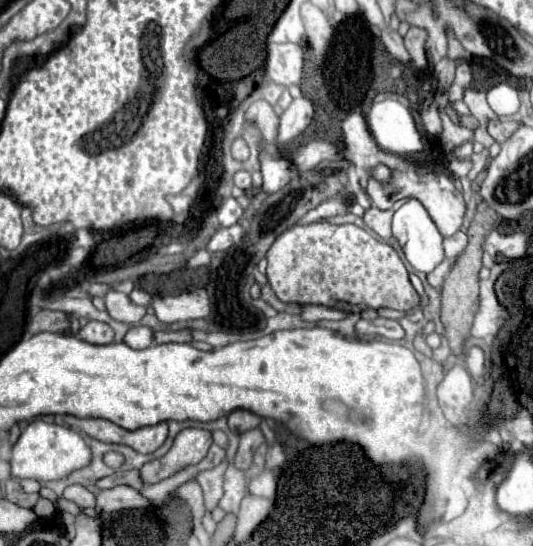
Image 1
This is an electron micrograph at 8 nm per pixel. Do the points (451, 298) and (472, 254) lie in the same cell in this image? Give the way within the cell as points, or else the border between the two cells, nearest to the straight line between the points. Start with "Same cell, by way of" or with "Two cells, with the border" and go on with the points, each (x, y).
Same cell, by way of (461, 277)

